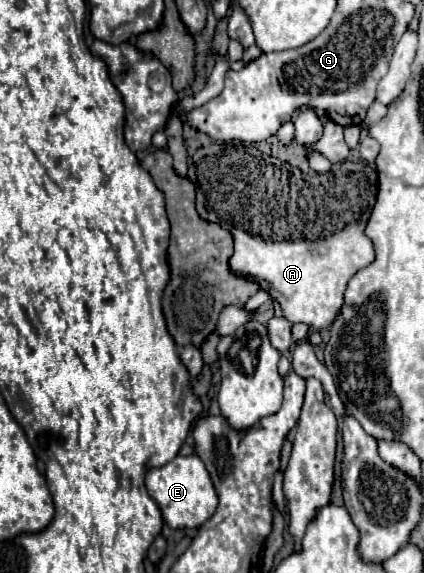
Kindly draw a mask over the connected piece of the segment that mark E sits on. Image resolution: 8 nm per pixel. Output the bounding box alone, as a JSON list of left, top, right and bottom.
[146,454,218,528]

